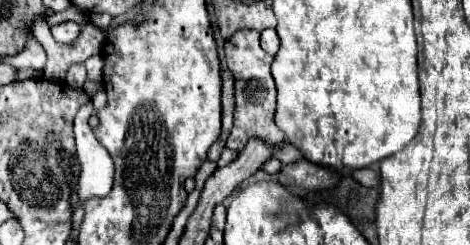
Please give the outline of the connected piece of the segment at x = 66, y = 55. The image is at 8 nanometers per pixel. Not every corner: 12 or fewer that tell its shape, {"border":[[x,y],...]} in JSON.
{"border":[[93,22],[71,44],[53,40],[49,26],[33,24],[47,52],[43,76],[59,82],[73,64],[103,50],[105,34]]}

